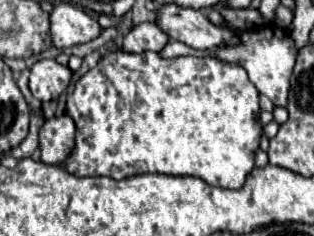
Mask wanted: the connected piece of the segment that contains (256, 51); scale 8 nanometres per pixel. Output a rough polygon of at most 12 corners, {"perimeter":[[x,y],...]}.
{"perimeter":[[277,25],[239,45],[197,51],[169,41],[159,55],[241,65],[259,93],[285,107],[297,49]]}

